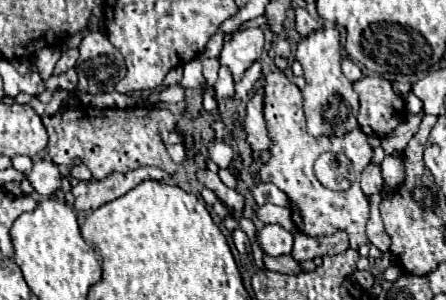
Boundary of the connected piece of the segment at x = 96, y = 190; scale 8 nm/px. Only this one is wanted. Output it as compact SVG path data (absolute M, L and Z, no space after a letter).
M140 167L136 171L128 171L126 175L108 175L106 179L100 179L100 181L80 181L78 185L72 187L72 193L76 197L74 207L78 211L82 211L82 209L98 209L100 205L122 197L124 193L128 193L130 189L134 189L138 183L142 183L146 179L164 181L168 177L170 175L166 171L162 171L162 169Z

